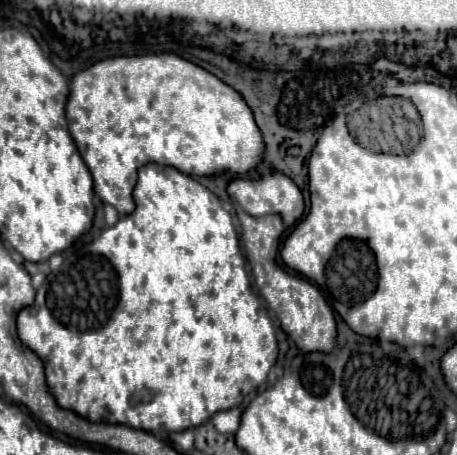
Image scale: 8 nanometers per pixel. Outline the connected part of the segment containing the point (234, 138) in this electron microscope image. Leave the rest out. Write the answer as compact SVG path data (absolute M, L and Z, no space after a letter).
M175 54L107 58L77 72L69 84L65 116L77 150L93 176L93 192L105 204L115 206L119 214L129 214L129 210L133 210L137 168L147 162L167 164L191 176L209 176L217 172L245 174L257 166L263 154L261 132L241 94L211 72Z

